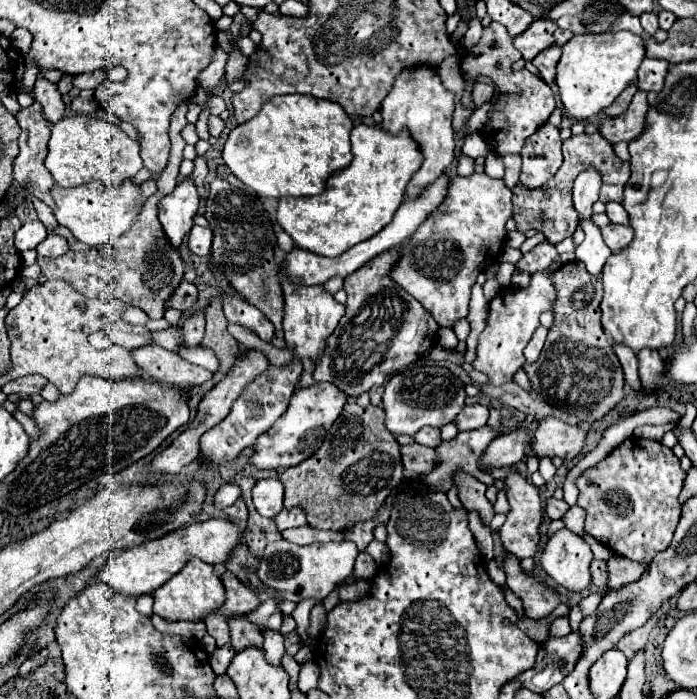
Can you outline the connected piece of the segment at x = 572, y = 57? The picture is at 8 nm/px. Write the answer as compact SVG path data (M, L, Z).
M626 30L574 36L572 40L568 40L562 46L562 58L556 76L556 86L560 90L566 114L576 120L582 120L592 118L594 114L610 106L610 102L614 102L620 92L636 80L636 72L644 56L646 48L642 38Z

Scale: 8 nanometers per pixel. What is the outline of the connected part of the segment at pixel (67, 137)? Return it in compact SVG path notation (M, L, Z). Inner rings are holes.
M74 114L52 126L46 168L52 172L56 184L64 188L80 186L92 180L100 180L104 186L114 188L142 169L140 146L108 120Z

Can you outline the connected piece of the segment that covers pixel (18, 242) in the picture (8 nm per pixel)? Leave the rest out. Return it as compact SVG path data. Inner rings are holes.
M38 220L26 222L26 224L22 224L22 228L14 234L14 246L16 246L20 252L26 252L26 250L36 248L46 236L48 236L48 232L46 232L46 228L44 228Z

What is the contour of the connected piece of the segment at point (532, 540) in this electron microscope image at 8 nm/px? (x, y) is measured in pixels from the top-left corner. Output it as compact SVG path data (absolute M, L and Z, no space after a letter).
M510 474L506 480L506 494L508 494L508 502L512 506L512 512L508 514L504 526L500 528L500 538L502 538L502 546L508 554L516 556L518 560L534 556L538 552L538 544L540 544L540 524L544 518L544 506L540 500L540 492L534 484L530 484L524 476Z

